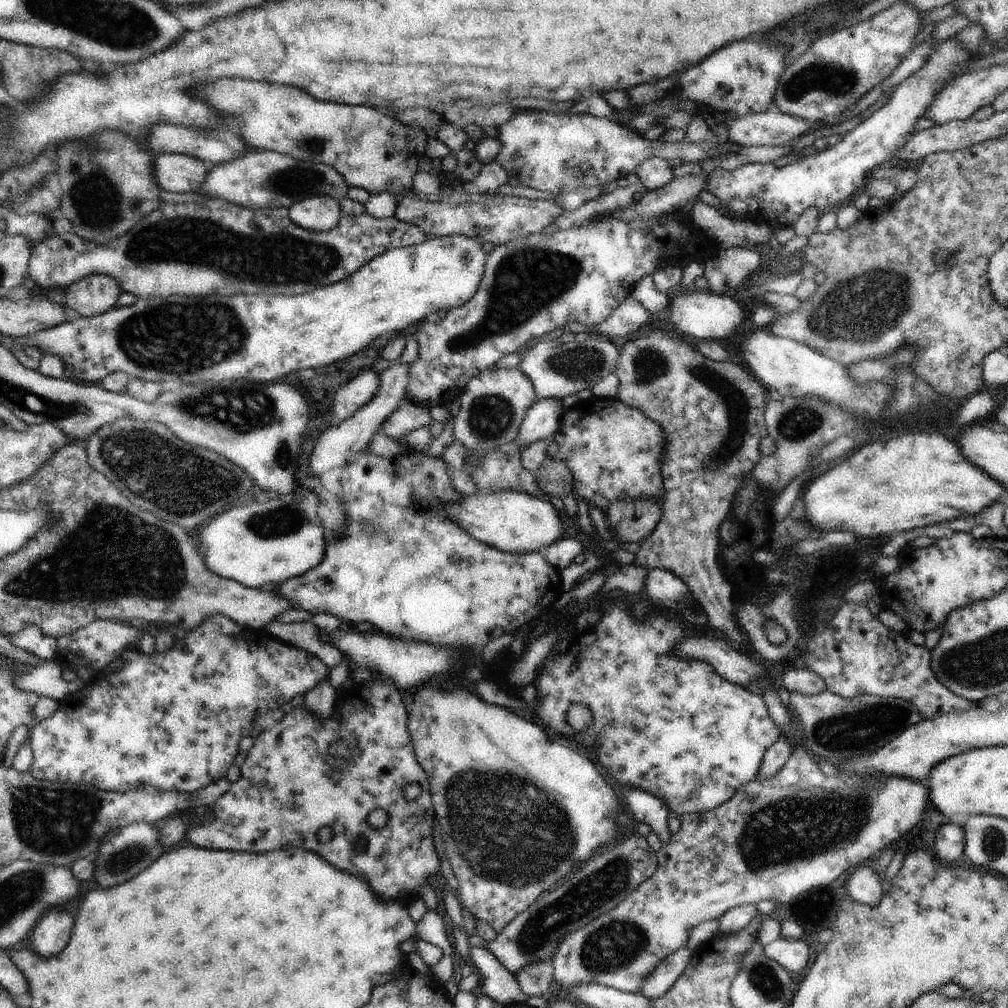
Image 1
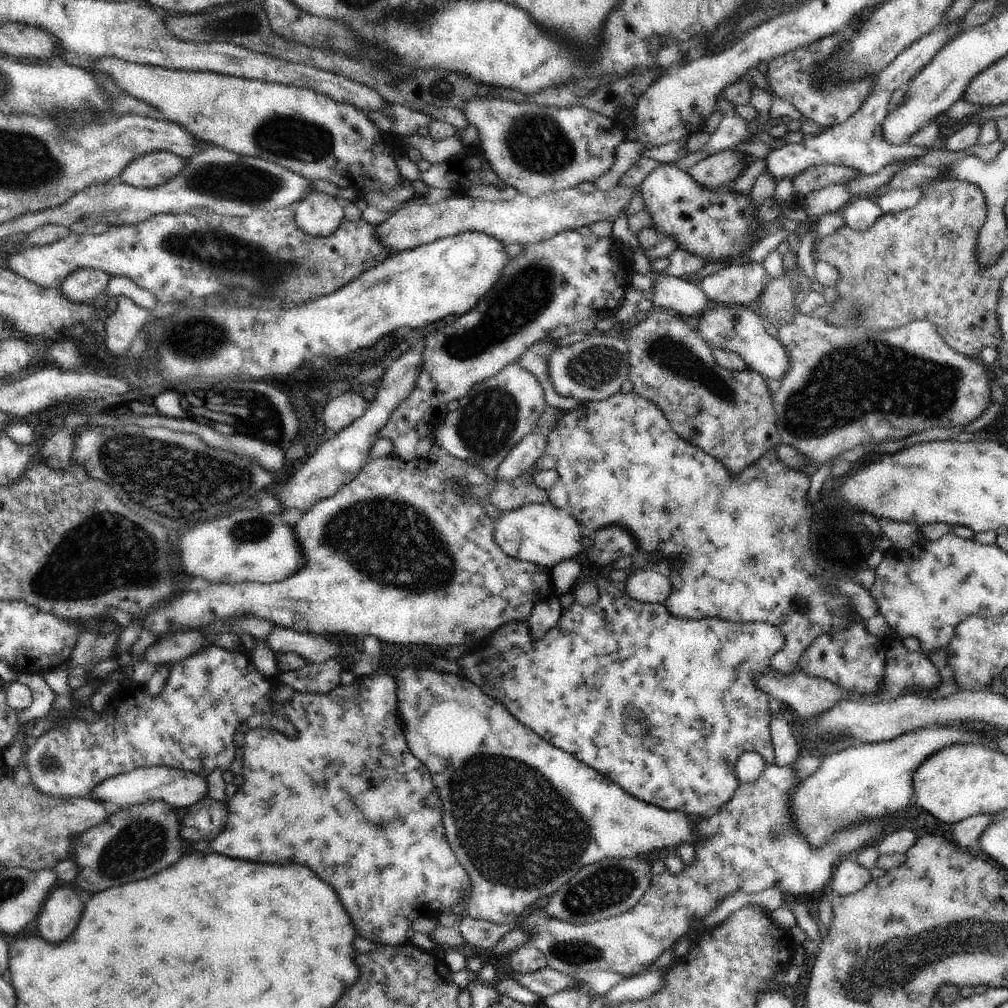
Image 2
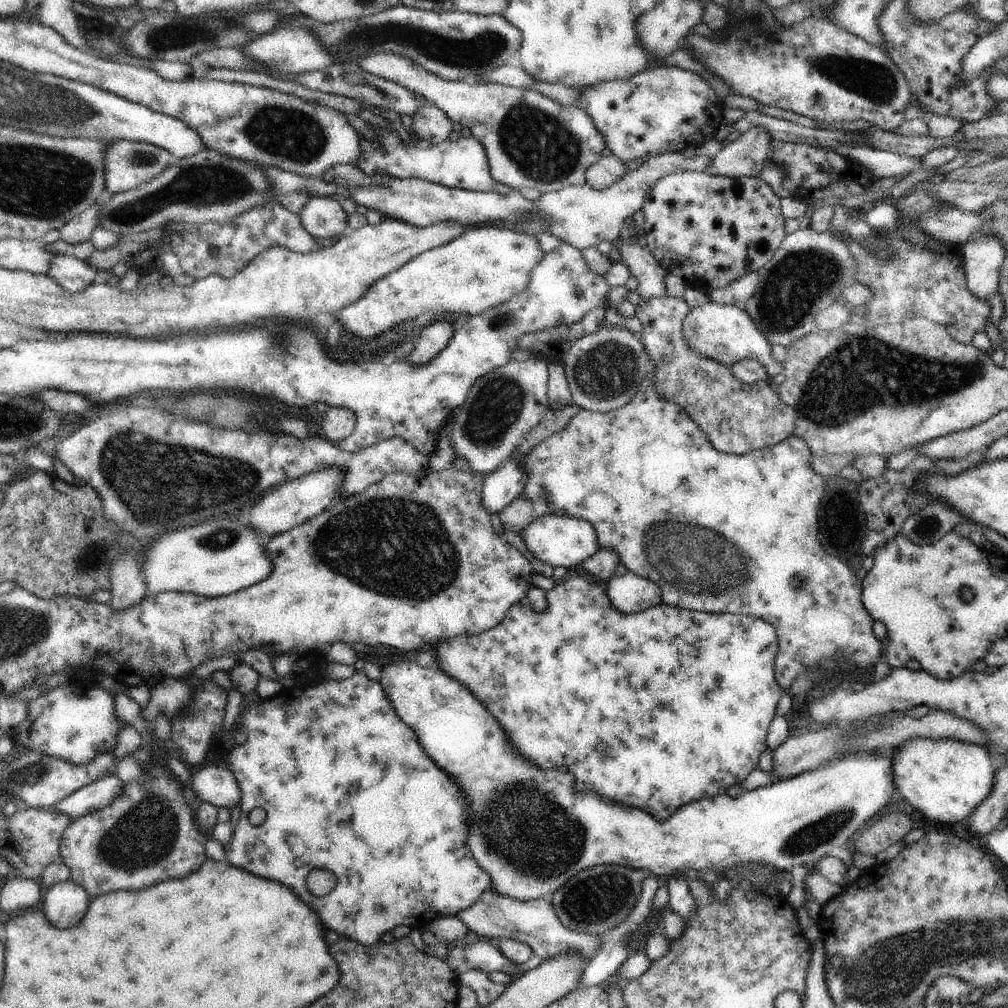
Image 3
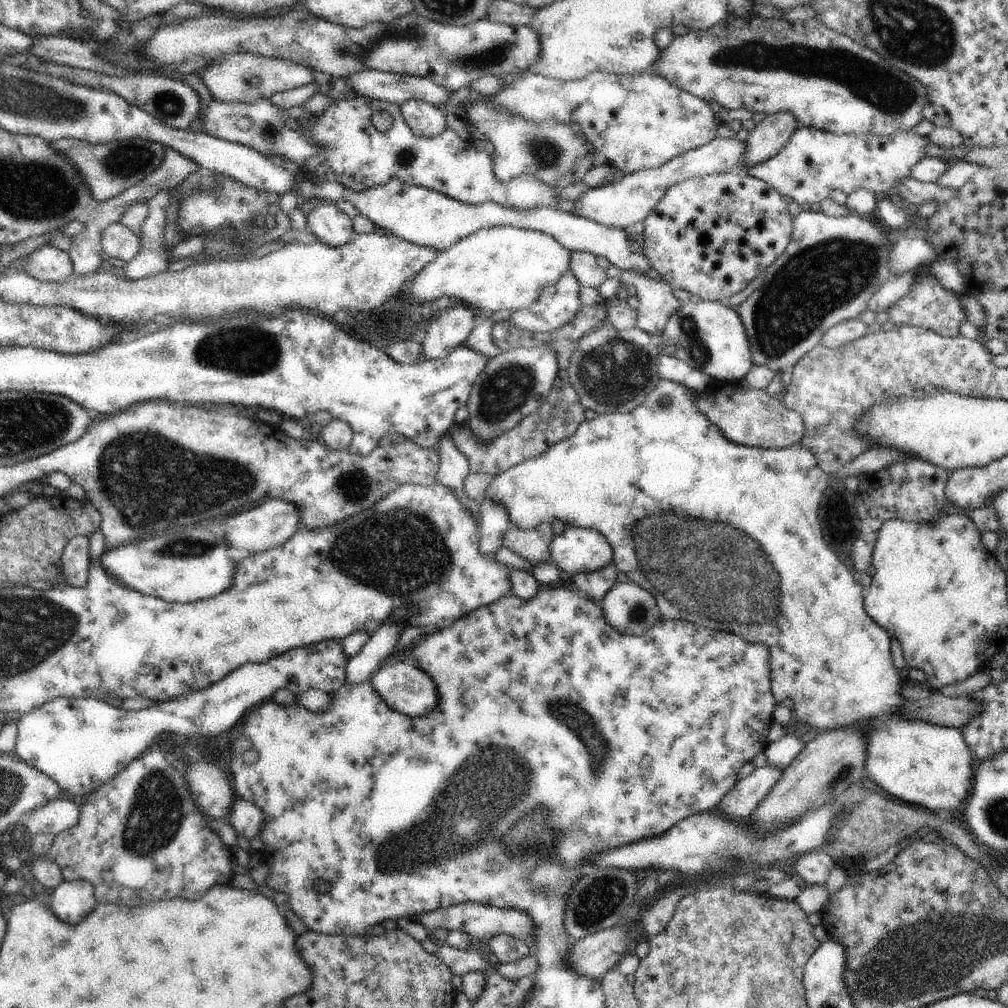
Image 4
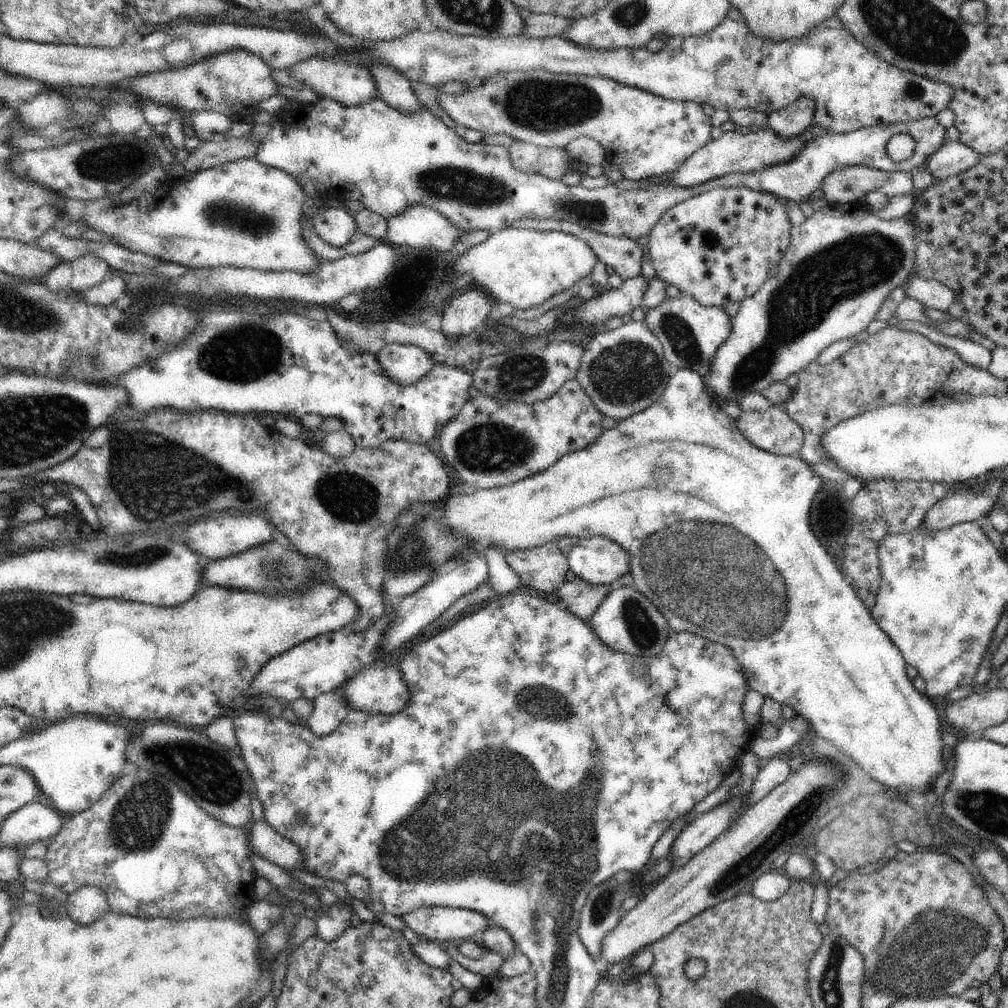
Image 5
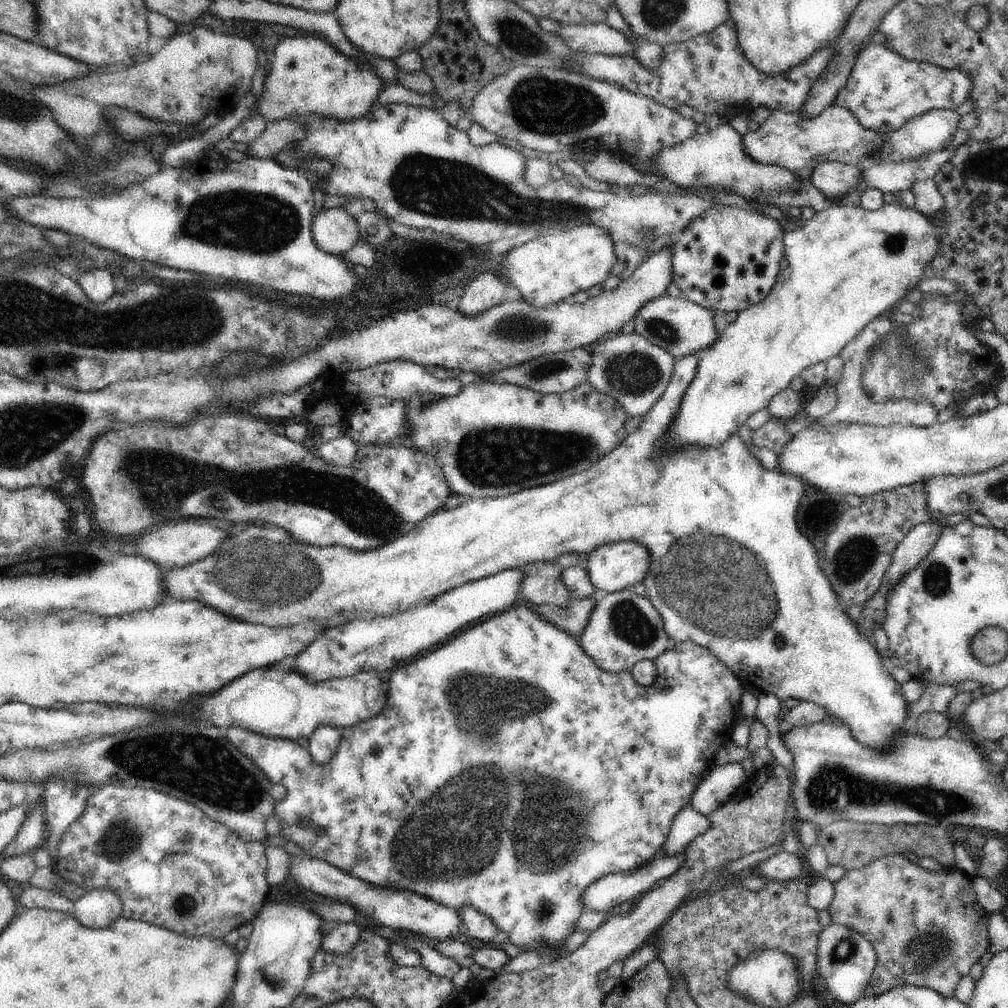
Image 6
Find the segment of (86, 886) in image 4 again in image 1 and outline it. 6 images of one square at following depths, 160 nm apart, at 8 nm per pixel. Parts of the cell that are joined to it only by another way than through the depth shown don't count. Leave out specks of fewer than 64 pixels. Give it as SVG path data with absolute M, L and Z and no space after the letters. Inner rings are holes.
M64 907L49 908L35 924L32 948L40 956L56 956L70 940L74 916Z

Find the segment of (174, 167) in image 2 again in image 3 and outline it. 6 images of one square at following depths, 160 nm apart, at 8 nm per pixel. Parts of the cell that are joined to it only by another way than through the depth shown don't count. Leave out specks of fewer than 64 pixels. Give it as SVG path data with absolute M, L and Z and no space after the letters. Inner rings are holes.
M115 141L107 146L104 153L105 185L104 188L115 195L136 189L162 174L169 166L170 153L150 143L138 141Z

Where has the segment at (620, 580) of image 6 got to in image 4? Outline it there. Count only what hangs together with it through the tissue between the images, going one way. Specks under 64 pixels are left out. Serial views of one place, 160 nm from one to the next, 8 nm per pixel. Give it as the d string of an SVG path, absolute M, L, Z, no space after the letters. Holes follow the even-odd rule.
M571 525L562 534L553 534L550 556L560 570L573 576L598 572L614 561L612 546L600 532Z

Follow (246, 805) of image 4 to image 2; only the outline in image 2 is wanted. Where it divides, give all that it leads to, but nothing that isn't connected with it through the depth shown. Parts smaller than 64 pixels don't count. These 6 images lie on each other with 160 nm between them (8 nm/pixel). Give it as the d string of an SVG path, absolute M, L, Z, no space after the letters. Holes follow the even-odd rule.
M156 765L140 767L106 779L90 791L89 798L114 810L141 805L149 801L163 800L184 811L200 799L208 797L208 789L207 778L201 774Z

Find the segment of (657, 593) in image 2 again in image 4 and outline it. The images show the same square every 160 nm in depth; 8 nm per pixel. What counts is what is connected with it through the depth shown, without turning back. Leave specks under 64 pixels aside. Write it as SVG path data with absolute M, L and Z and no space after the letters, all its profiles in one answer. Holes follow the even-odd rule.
M627 581L624 584L616 582L601 601L602 612L606 622L618 630L620 634L636 634L642 636L644 632L648 632L658 620L661 620L661 613L659 612L656 600L649 591L640 588L638 584Z

